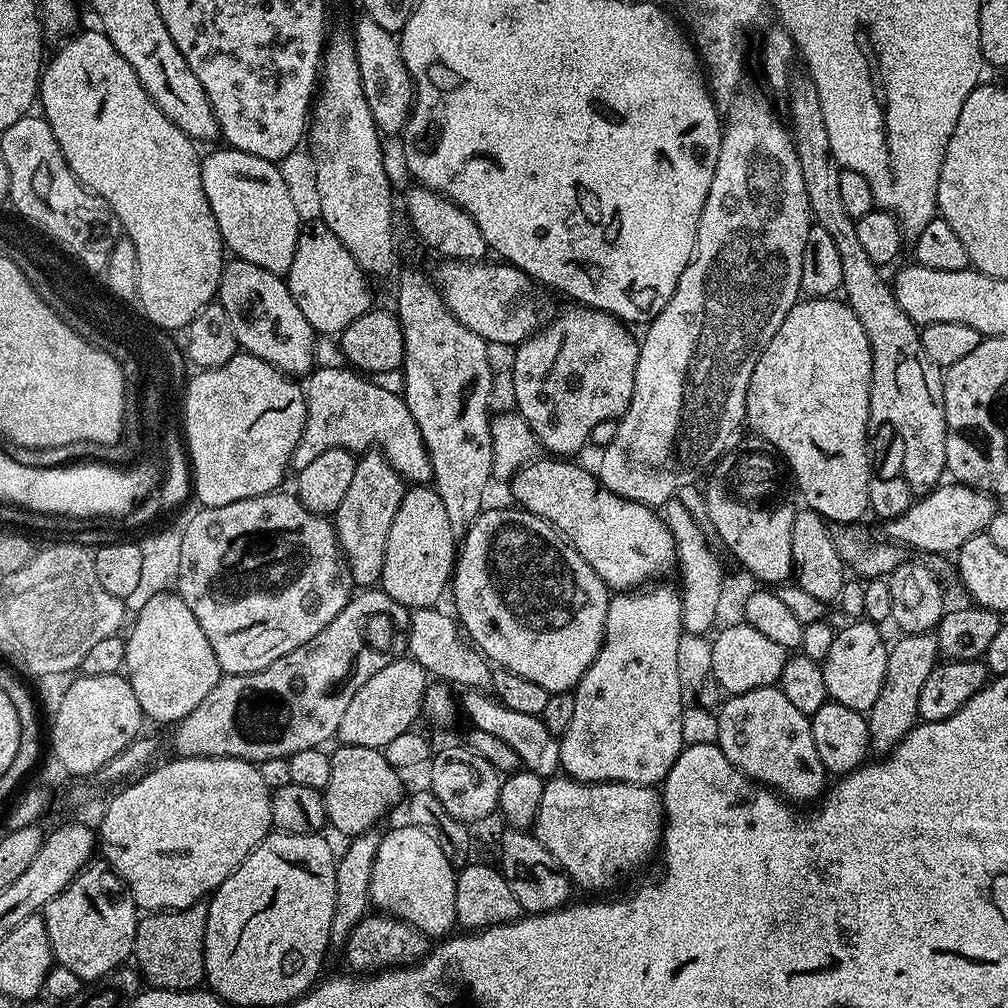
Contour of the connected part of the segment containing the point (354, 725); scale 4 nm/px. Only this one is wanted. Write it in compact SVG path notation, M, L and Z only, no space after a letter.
M402 658L402 666L408 666L410 670L410 688L406 690L394 690L392 684L384 684L386 676L384 674L374 674L350 698L350 706L346 706L346 714L342 714L342 722L338 726L336 736L340 744L349 744L350 746L366 746L367 748L383 749L398 734L409 731L416 719L422 716L424 707L424 692L420 689L420 680L430 680L430 678L420 678L424 668L416 660L411 658Z

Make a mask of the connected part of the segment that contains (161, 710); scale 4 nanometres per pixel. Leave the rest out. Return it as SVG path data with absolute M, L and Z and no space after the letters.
M175 591L154 594L139 608L132 633L126 636L126 678L145 717L172 726L186 718L186 714L190 714L190 710L199 706L210 690L218 686L222 678L218 658L214 658L206 634L202 634L198 618L190 614L190 606L186 606Z

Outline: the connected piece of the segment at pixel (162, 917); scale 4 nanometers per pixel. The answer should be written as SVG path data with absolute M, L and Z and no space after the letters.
M201 902L177 912L154 912L145 917L136 925L134 949L134 964L141 977L153 988L175 992L199 989L205 983L204 931L208 917L207 903Z

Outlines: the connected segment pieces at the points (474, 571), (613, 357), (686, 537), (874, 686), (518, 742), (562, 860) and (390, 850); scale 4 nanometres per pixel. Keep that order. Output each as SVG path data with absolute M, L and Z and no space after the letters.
M519 506L512 508L485 507L478 519L463 535L462 543L458 548L458 555L454 565L454 575L450 581L450 596L456 599L456 612L459 623L466 633L467 639L493 665L510 670L514 674L522 674L522 678L530 678L530 682L538 682L538 686L551 693L571 693L586 674L586 670L596 660L596 656L604 647L604 628L607 620L608 601L610 589L600 580L600 573L594 571L583 558L578 555L572 545L552 525L547 524L540 516L533 512L525 512Z
M583 306L574 310L562 313L545 328L543 325L515 349L510 381L519 414L529 424L540 444L560 458L572 458L575 452L582 451L584 443L587 445L591 441L592 430L598 422L619 421L623 416L634 394L634 374L640 353L637 337L632 337L616 317Z
M673 498L666 503L664 521L668 525L668 533L671 534L676 547L676 564L678 569L680 568L681 580L678 588L680 598L684 602L684 613L682 614L684 632L707 637L716 624L715 615L722 585L720 564L712 554L704 538L703 530L692 520L691 512L679 500Z
M863 618L845 625L835 633L830 652L822 661L828 698L842 706L850 706L850 710L868 714L874 702L878 702L878 690L882 690L886 678L889 645L880 637L881 629Z
M469 689L462 695L464 696L460 698L460 708L473 723L472 726L479 732L492 734L506 742L519 755L520 763L527 771L534 772L545 780L559 771L559 739L548 729L541 717L510 710L495 697L475 689Z
M560 774L544 785L534 835L579 887L581 884L584 888L604 888L615 882L619 872L628 872L655 852L657 855L664 821L662 796L655 787L586 784Z
M403 827L384 832L380 837L370 878L371 903L375 907L377 904L381 913L391 914L397 920L414 925L429 938L447 937L457 927L454 910L457 869L452 867L438 842L434 842L426 830Z

